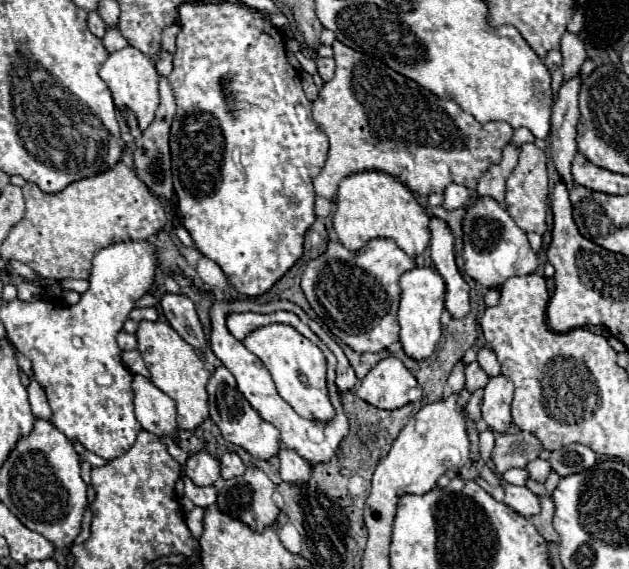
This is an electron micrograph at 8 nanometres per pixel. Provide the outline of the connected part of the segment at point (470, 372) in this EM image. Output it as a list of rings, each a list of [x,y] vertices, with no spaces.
[[[478,361],[466,365],[466,389],[468,391],[476,391],[480,387],[486,387],[486,381],[488,381],[488,375],[482,371]]]

